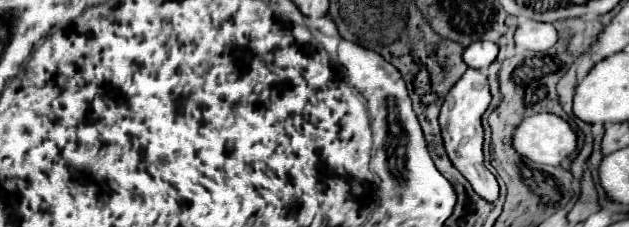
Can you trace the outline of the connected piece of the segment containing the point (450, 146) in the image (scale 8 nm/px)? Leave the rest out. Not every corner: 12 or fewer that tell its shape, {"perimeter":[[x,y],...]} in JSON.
{"perimeter":[[466,70],[442,104],[444,150],[472,190],[494,206],[480,118],[486,74]]}

